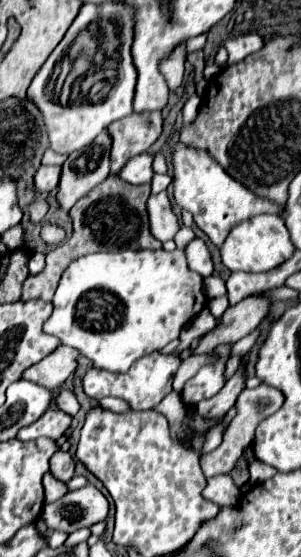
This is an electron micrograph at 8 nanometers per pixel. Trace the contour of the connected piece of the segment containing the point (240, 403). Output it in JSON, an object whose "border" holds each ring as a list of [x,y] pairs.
{"border":[[[264,383],[258,385],[256,389],[244,389],[244,391],[240,393],[238,401],[236,401],[236,417],[232,419],[228,431],[224,433],[224,441],[222,441],[220,447],[216,447],[212,453],[206,453],[206,455],[200,457],[200,465],[202,465],[204,475],[206,475],[206,477],[226,475],[226,473],[234,467],[236,459],[242,455],[242,449],[252,443],[256,425],[258,425],[262,419],[270,417],[272,411],[278,411],[280,405],[282,405],[282,401],[284,401],[284,395],[282,395],[278,389],[272,389],[272,387],[264,385]]]}

